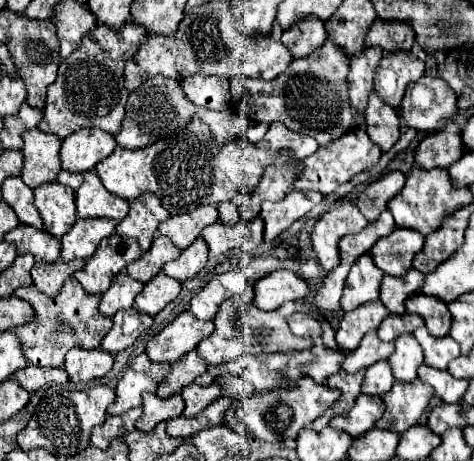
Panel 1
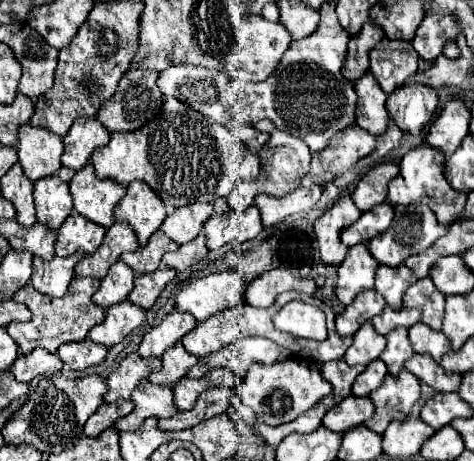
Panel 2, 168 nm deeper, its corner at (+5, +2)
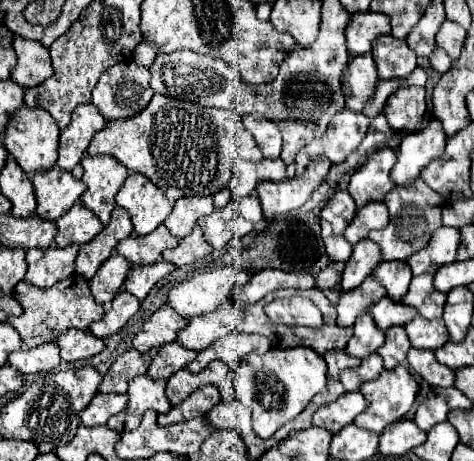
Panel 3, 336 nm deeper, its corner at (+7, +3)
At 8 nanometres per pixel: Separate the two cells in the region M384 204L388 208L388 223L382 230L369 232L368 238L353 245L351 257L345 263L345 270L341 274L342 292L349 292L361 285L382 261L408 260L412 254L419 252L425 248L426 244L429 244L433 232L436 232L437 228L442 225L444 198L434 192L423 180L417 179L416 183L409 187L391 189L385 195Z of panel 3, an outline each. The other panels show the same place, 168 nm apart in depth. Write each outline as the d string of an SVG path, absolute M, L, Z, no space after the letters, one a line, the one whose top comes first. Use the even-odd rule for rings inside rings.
M417 179L409 187L395 187L385 195L384 204L388 208L389 220L382 230L369 232L371 240L380 248L382 261L408 260L412 254L419 252L429 244L433 232L442 225L442 207L444 198L427 186L423 180Z
M368 238L360 240L353 245L353 251L345 270L341 274L341 291L349 292L365 281L366 277L373 274L379 263L382 262L380 248Z

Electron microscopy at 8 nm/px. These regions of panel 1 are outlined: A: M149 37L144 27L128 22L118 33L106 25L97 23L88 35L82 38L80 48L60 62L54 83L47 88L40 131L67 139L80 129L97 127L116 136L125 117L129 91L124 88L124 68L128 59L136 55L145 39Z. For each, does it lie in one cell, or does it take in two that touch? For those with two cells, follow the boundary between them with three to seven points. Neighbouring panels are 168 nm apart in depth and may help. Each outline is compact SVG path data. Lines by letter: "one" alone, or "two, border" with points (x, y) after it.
A: one

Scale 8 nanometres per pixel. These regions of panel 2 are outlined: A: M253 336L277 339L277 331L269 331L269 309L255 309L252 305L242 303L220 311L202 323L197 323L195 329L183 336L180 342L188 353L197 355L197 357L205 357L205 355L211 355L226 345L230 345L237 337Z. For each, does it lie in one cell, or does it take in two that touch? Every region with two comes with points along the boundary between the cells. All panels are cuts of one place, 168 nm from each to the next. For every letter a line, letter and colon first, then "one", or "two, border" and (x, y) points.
A: one

